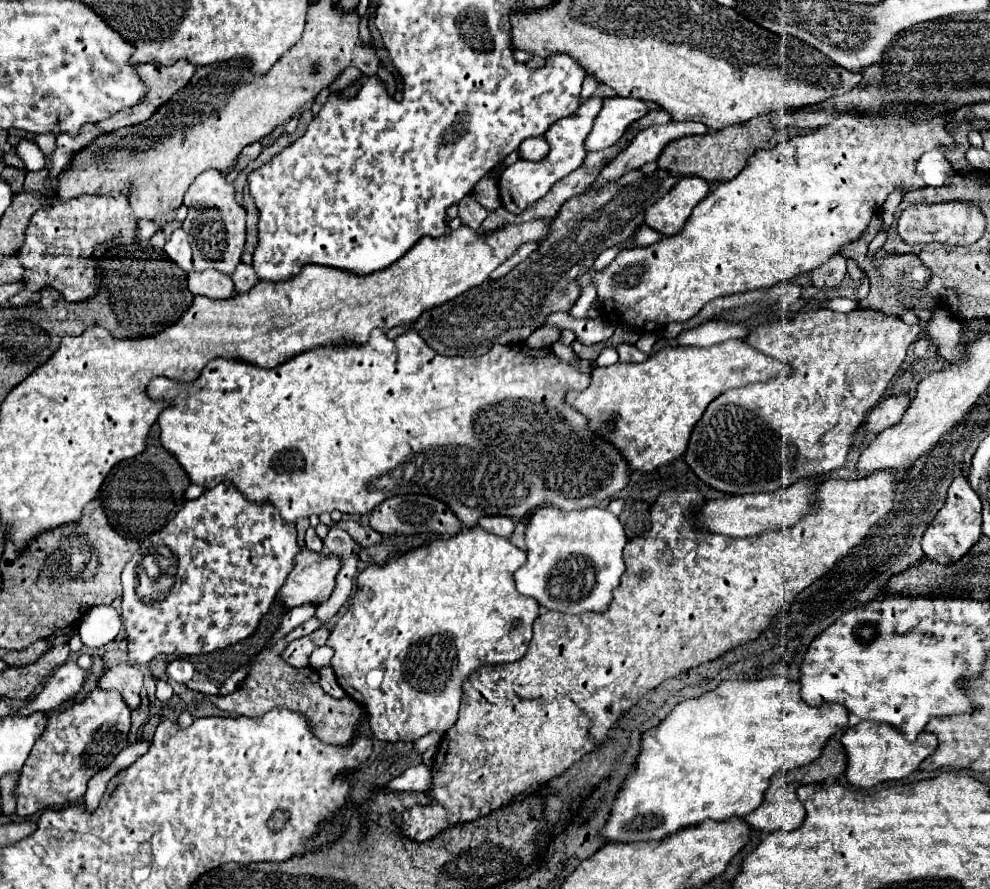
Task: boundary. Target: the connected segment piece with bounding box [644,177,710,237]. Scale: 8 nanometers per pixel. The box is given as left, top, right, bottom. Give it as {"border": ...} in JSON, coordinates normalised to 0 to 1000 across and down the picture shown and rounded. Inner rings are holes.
{"border":[[[689,199],[677,217],[653,235],[651,251],[671,267],[681,267],[691,255],[699,235],[715,219],[717,206],[707,199]]]}

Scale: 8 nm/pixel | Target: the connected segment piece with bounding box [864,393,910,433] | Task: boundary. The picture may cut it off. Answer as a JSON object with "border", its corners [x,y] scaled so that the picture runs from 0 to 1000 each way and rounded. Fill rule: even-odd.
{"border":[[[907,442],[907,444],[895,447],[893,451],[889,451],[879,462],[873,483],[877,487],[889,487],[889,485],[905,478],[905,474],[909,474],[909,469],[915,465],[917,453],[919,453],[919,444],[917,442]]]}

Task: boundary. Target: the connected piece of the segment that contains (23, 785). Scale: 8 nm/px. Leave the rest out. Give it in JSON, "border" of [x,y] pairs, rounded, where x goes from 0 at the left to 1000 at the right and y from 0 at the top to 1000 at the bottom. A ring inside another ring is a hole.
{"border":[[[97,773],[81,791],[48,804],[42,829],[30,843],[16,888],[20,919],[30,919],[53,906],[79,903],[87,892],[87,881],[99,867],[107,865],[115,852],[129,838],[131,798],[117,777]]]}

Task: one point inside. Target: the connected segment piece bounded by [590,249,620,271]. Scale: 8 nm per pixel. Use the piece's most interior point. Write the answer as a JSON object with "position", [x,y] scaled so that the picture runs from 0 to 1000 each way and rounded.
{"position":[615,286]}

